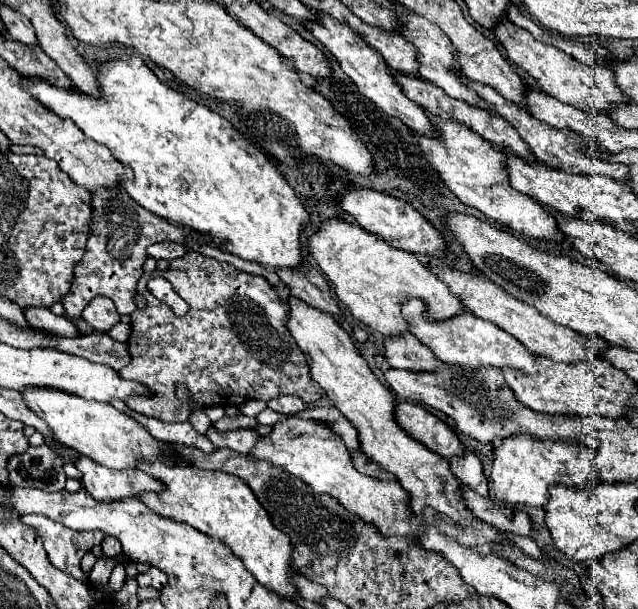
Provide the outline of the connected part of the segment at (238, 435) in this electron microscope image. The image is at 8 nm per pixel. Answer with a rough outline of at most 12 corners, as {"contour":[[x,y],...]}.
{"contour":[[210,426],[206,436],[216,448],[248,454],[260,438],[250,428],[218,432]]}

